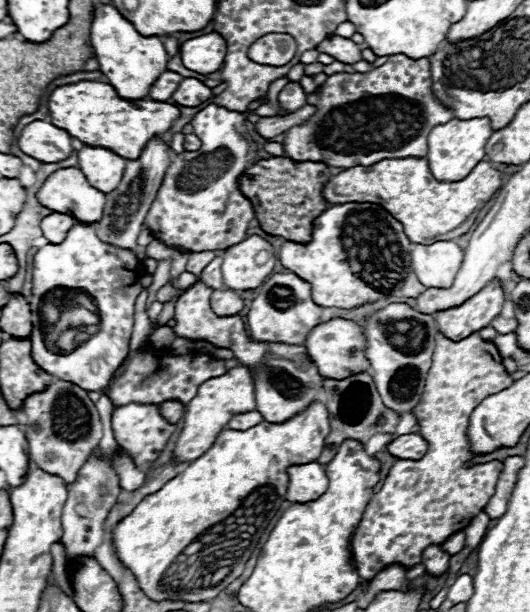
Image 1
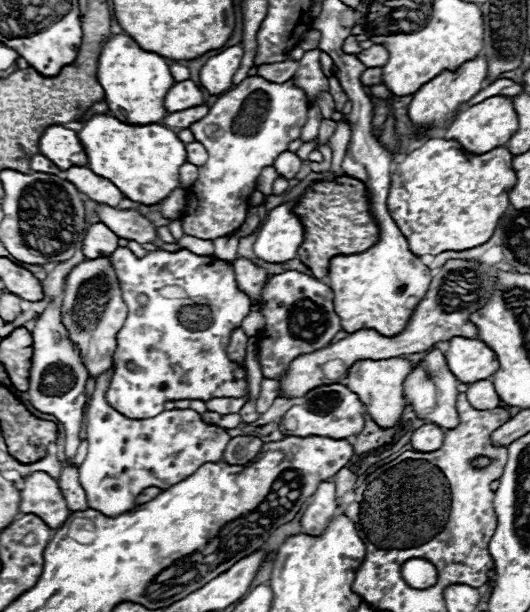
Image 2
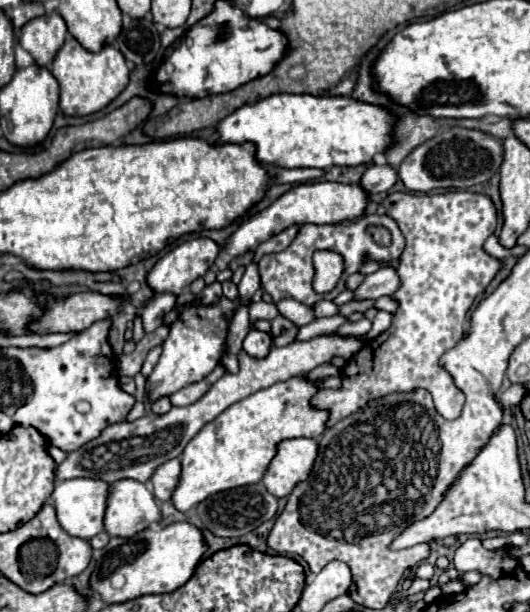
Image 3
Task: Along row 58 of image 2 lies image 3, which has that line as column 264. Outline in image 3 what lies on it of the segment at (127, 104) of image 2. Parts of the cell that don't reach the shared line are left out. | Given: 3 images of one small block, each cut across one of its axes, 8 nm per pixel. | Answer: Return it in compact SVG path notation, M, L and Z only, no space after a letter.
M272 94L264 100L258 100L254 104L244 104L242 108L238 108L236 112L228 114L224 120L220 120L216 124L216 132L218 132L218 142L220 144L244 144L244 142L252 142L256 146L256 160L266 166L266 168L322 168L322 170L328 170L332 168L334 164L336 166L358 166L358 164L368 164L372 162L374 154L378 152L384 152L388 148L388 144L392 142L392 128L394 128L394 116L390 112L386 112L384 108L380 106L374 106L374 104L364 104L364 102L358 102L350 96L310 96L310 94Z

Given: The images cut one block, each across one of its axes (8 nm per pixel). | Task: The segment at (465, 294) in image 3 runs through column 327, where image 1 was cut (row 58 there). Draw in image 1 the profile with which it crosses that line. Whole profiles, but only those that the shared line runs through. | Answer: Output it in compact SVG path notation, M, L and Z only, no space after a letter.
M404 54L390 56L388 62L380 68L374 68L366 74L334 74L322 84L322 94L310 94L308 102L316 106L316 114L304 124L290 128L284 136L286 156L294 162L324 162L336 168L352 166L372 166L384 158L424 158L428 152L428 134L434 126L444 124L454 118L452 110L446 108L432 94L432 74L430 62L426 58L412 60Z

